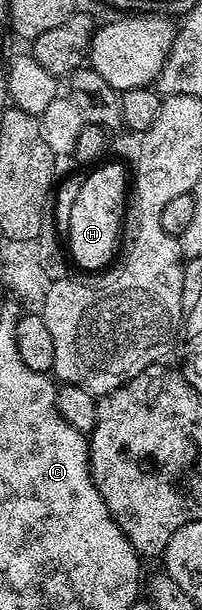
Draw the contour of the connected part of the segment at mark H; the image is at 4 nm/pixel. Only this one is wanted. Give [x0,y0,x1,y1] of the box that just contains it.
[65,162,129,272]

